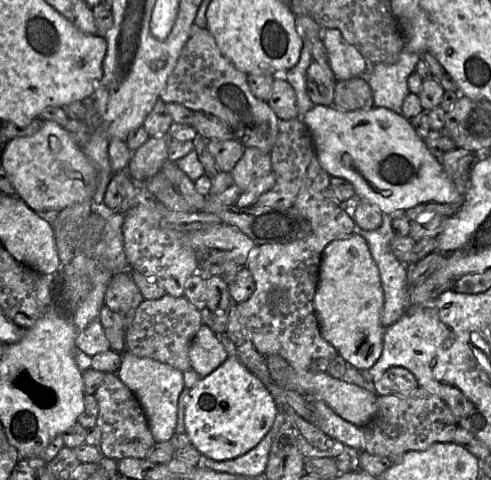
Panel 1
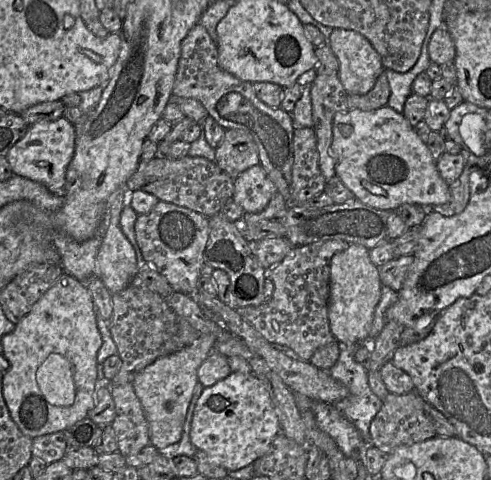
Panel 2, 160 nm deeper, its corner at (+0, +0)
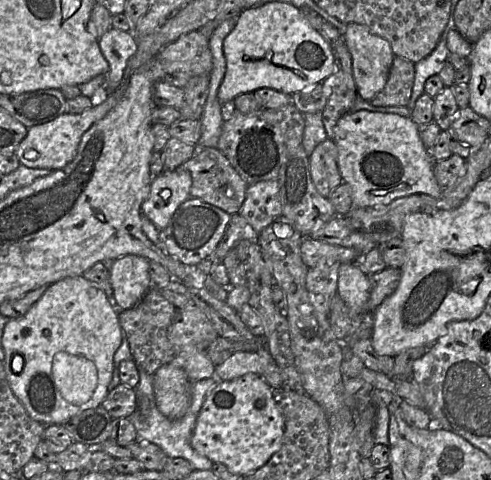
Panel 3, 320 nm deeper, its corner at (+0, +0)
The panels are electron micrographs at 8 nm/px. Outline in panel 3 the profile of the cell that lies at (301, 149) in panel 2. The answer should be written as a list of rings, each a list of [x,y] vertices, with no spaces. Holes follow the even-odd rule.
[[[326,139],[315,147],[309,156],[309,166],[313,184],[323,197],[328,197],[343,182],[333,140]]]

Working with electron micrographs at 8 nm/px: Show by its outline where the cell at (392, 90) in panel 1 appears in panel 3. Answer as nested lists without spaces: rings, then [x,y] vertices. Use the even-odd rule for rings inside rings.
[[[444,31],[435,49],[425,58],[414,64],[415,77],[411,98],[407,108],[412,110],[416,100],[424,93],[424,83],[428,77],[438,75],[451,54],[446,45],[449,31]]]

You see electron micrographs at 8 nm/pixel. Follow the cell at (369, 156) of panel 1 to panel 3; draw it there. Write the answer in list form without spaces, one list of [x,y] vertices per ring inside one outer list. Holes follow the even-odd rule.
[[[359,110],[342,115],[334,128],[337,165],[351,188],[353,206],[379,208],[415,194],[440,198],[442,189],[434,174],[434,160],[424,146],[419,127],[411,118],[394,113]]]

